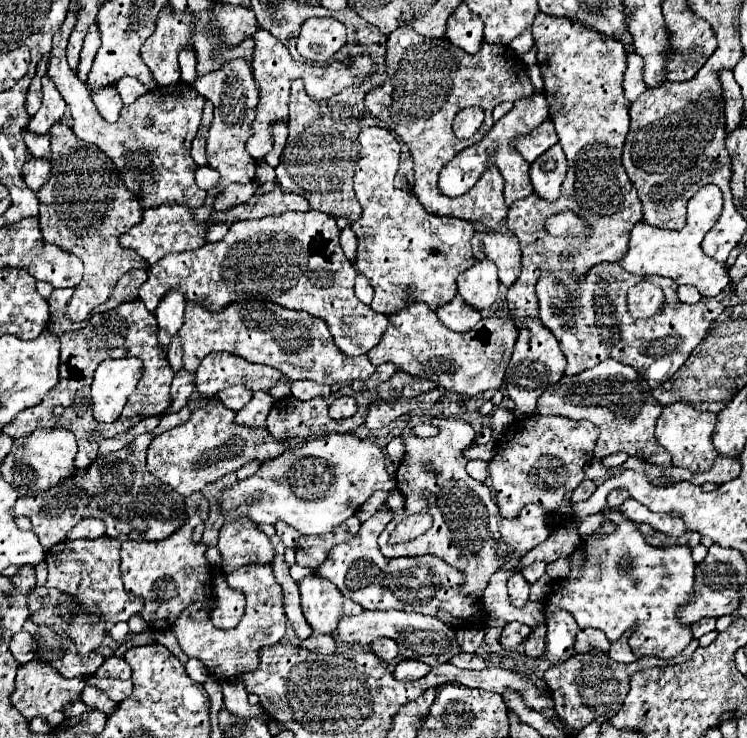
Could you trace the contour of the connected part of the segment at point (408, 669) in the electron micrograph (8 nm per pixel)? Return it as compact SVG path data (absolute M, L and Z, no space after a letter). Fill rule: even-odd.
M400 661L396 665L396 679L398 681L416 681L420 677L424 677L426 673L430 673L430 667L426 663L420 663L420 661Z

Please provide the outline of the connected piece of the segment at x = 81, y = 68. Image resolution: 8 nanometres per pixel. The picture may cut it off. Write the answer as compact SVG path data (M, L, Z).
M92 25L88 29L88 35L84 39L84 47L82 47L82 53L80 53L80 63L78 63L78 69L76 69L78 79L88 79L88 73L90 73L90 67L92 67L92 61L94 61L98 47L100 47L100 33L98 33L98 27Z

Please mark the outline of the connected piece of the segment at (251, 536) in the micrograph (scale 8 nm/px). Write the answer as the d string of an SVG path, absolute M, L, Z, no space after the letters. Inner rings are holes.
M238 519L234 523L224 525L220 531L220 537L218 537L218 549L222 553L222 571L226 575L230 571L246 567L250 561L254 561L258 565L270 565L274 561L274 547L272 547L270 539L260 529L256 529L254 521L250 521L250 519Z

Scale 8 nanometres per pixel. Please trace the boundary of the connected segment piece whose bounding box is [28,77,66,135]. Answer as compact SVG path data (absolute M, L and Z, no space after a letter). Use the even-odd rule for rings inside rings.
M50 77L42 79L42 93L44 93L42 107L28 125L30 133L34 133L34 135L46 135L50 131L50 127L62 119L64 109L66 109L66 103L64 103L62 95L58 93L58 89L54 87Z

